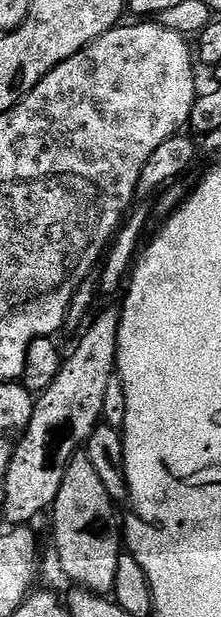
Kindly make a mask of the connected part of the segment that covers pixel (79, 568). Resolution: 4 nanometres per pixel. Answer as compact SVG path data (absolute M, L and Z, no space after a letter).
M76 454L65 470L65 478L61 478L61 490L57 490L57 498L50 509L51 528L55 531L55 556L59 559L59 568L72 580L72 585L85 592L100 594L114 593L117 582L117 562L124 551L125 544L121 539L121 520L115 517L116 501L112 500L109 490L101 482L93 462L85 454Z

